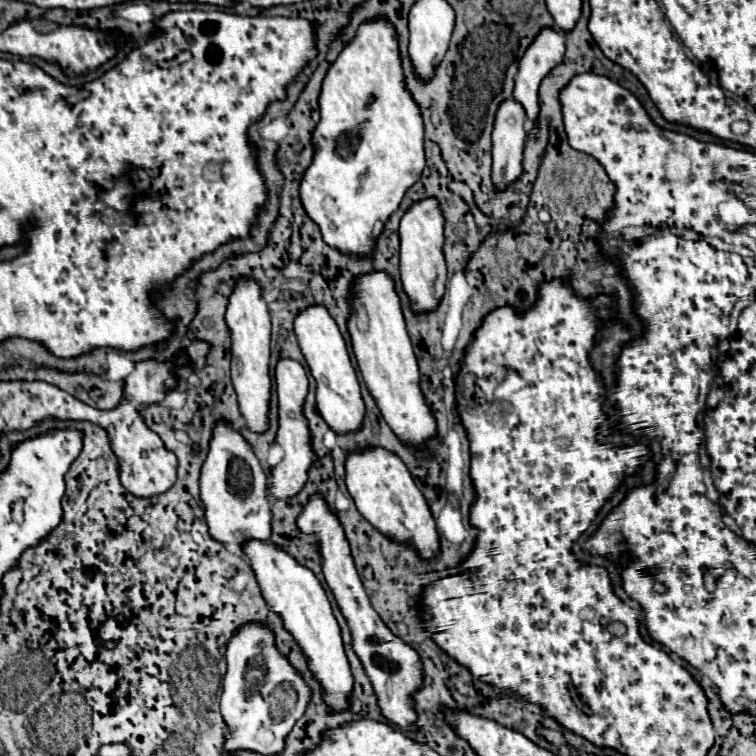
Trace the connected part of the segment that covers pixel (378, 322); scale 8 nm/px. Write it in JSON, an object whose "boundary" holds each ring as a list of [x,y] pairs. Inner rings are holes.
{"boundary":[[[380,270],[356,276],[350,284],[348,304],[350,316],[346,320],[346,326],[352,338],[358,368],[372,398],[376,400],[388,426],[404,444],[422,446],[436,434],[436,422],[432,412],[424,404],[424,396],[420,394],[420,372],[406,332],[400,298],[396,294],[392,276]]]}

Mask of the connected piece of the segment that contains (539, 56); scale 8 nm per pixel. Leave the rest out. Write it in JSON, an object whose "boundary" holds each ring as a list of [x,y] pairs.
{"boundary":[[[544,28],[544,32],[540,32],[536,40],[532,40],[528,52],[524,52],[524,56],[520,58],[514,98],[524,106],[530,120],[538,116],[538,86],[542,78],[564,58],[564,40],[566,32],[562,32],[560,28]]]}

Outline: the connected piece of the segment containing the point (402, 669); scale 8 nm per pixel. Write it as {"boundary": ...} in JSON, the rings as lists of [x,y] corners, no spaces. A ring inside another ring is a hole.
{"boundary":[[[320,494],[308,498],[308,504],[304,504],[300,516],[296,518],[296,526],[300,528],[300,532],[304,536],[316,538],[316,542],[318,542],[318,552],[322,556],[322,572],[324,572],[326,584],[330,586],[344,618],[348,620],[348,626],[352,630],[354,652],[362,660],[364,670],[366,670],[368,678],[372,680],[382,714],[390,722],[394,722],[400,730],[412,728],[416,724],[418,714],[414,710],[410,694],[422,686],[422,664],[420,664],[418,652],[414,648],[410,648],[408,644],[404,644],[398,636],[394,636],[386,628],[386,624],[380,620],[380,616],[374,612],[374,608],[370,606],[368,594],[354,568],[354,562],[350,556],[350,546],[348,546],[348,540],[342,530],[342,522]]]}

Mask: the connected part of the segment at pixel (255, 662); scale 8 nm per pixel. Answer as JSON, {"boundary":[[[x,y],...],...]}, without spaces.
{"boundary":[[[252,620],[242,624],[232,634],[226,646],[228,672],[222,680],[224,692],[220,710],[230,730],[226,750],[258,750],[262,754],[276,754],[284,746],[286,734],[292,730],[296,720],[306,712],[312,690],[302,674],[288,664],[288,658],[276,646],[276,634],[266,622]]]}

